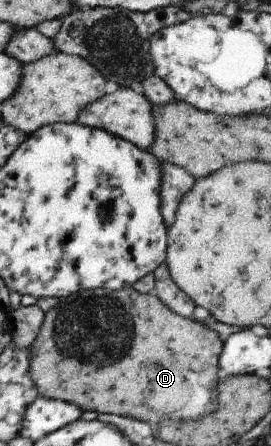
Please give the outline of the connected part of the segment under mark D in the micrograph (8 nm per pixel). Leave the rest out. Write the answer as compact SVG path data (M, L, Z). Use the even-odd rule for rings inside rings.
M127 286L116 291L107 290L106 288L80 290L68 296L66 299L61 299L52 309L44 312L42 325L40 325L36 337L28 347L31 358L29 361L31 372L30 379L32 379L36 386L38 396L74 404L76 407L79 407L82 412L96 411L97 414L116 413L116 415L131 417L135 420L140 419L140 421L156 423L160 417L168 415L170 411L176 411L176 415L178 415L178 413L184 411L184 407L190 403L190 405L192 405L192 419L198 420L204 415L214 413L217 408L217 390L215 386L218 385L219 377L216 375L216 371L218 371L216 365L218 365L218 353L220 353L220 349L222 349L222 347L220 347L220 341L218 341L218 337L216 337L214 331L202 327L200 323L196 323L196 321L192 321L192 319L184 319L184 317L180 317L177 313L172 313L172 311L168 309L168 306L162 305L153 293L141 294L134 288ZM60 357L64 359L64 375L59 377L46 377L46 373L50 375L52 368L56 367L56 363ZM126 379L128 379L130 385L132 385L130 391L126 389Z

